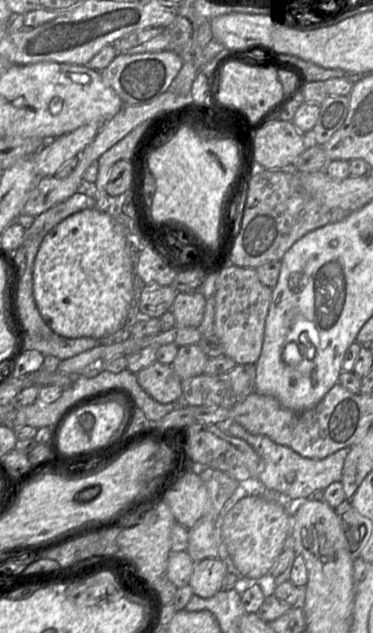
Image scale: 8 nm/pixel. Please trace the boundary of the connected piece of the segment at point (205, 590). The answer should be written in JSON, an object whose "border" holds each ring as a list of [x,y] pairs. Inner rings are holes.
{"border":[[[204,559],[195,563],[188,585],[195,595],[211,598],[222,590],[222,582],[227,573],[227,565],[221,559]]]}

